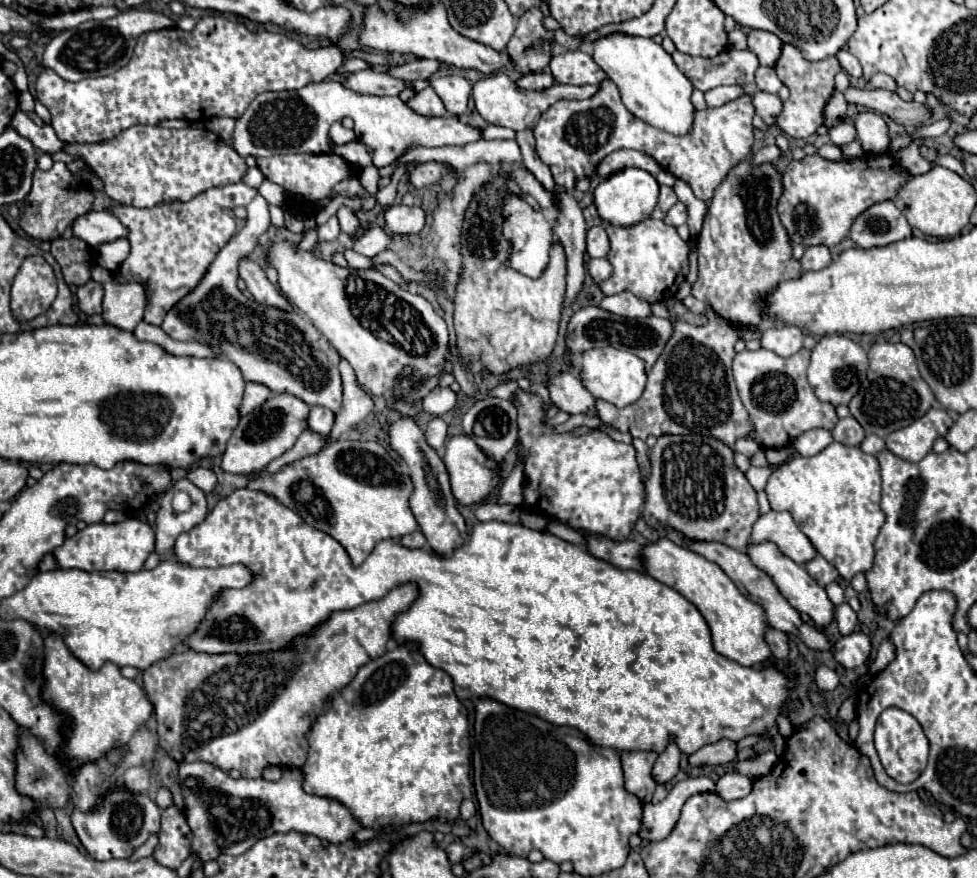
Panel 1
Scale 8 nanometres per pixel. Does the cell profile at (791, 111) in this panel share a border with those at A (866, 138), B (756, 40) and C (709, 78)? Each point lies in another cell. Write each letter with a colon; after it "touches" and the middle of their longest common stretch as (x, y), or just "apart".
A: apart
B: touches (780, 54)
C: apart

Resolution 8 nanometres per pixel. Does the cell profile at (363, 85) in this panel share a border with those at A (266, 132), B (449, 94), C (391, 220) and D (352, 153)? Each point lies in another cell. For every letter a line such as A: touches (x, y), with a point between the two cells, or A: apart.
A: touches (367, 93)
B: apart
C: apart
D: apart

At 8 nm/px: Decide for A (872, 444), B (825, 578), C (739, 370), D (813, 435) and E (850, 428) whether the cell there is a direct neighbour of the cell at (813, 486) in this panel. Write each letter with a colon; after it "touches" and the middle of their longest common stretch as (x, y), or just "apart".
A: touches (866, 452)
B: touches (832, 565)
C: touches (777, 447)
D: touches (810, 455)
E: touches (846, 444)

